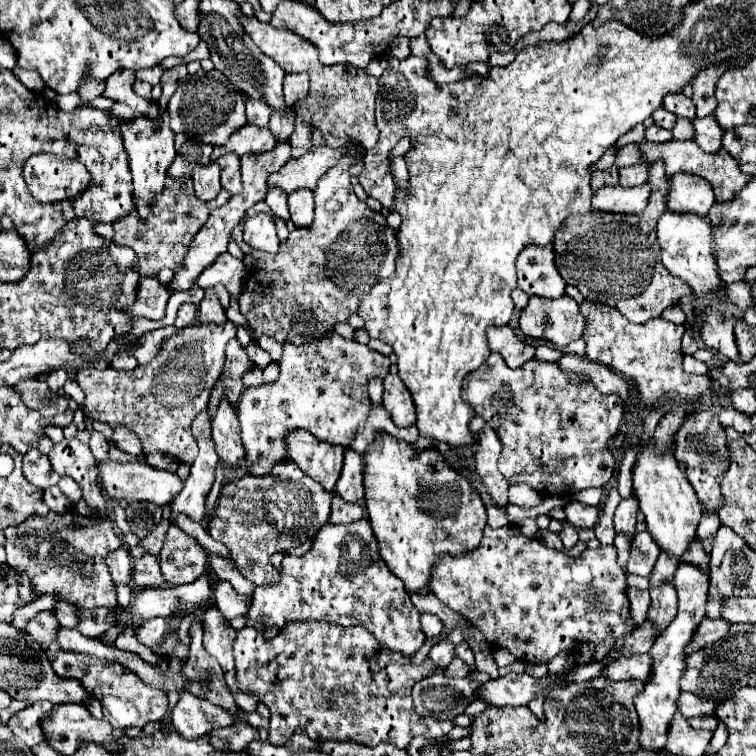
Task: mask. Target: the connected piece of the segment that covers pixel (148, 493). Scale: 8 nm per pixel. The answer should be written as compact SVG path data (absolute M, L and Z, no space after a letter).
M105 460L105 462L97 462L97 470L99 470L99 480L101 480L101 490L113 498L113 500L125 500L125 502L153 502L163 506L165 502L171 502L179 490L183 488L183 482L177 478L175 472L167 472L167 470L157 470L145 462L113 462L113 460Z

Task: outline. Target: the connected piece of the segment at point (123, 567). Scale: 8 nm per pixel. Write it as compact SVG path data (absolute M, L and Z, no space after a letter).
M117 548L107 556L107 566L111 572L111 580L115 586L131 582L131 556L127 548Z

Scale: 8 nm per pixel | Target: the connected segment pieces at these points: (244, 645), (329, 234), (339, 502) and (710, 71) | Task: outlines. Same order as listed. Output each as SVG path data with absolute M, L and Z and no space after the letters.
M302 620L289 622L281 632L269 642L251 626L237 632L235 638L235 666L237 666L237 686L239 690L255 696L271 712L269 742L273 746L283 746L295 728L307 730L309 738L317 742L325 740L351 740L365 746L377 746L379 742L395 744L397 748L407 748L415 736L429 736L441 740L453 728L451 721L439 721L415 714L412 688L415 682L423 680L435 666L427 658L425 664L415 666L407 656L395 654L385 646L375 642L375 636L362 626L335 626L324 621Z
M351 150L345 154L337 166L327 170L319 180L315 190L315 220L307 228L297 228L289 234L287 242L279 246L277 254L263 254L259 250L251 250L243 240L243 224L237 224L231 238L237 246L251 254L257 262L257 270L247 278L247 286L243 294L239 294L241 314L247 318L251 338L259 340L261 336L271 336L279 344L289 342L315 342L315 338L323 338L323 334L331 334L337 322L347 322L349 316L357 310L357 302L361 294L365 294L375 282L389 278L395 272L395 262L399 258L399 240L397 230L387 224L387 218L381 212L371 210L363 200L359 200L351 186L349 166L357 162L361 154Z
M335 494L333 504L331 504L331 524L347 524L353 520L359 520L363 516L363 508L359 506L359 502L343 502L343 498L339 498L339 494Z
M711 66L707 70L701 70L693 80L693 102L697 106L697 116L703 118L707 114L713 114L717 100L713 94L717 78L725 72L725 66Z

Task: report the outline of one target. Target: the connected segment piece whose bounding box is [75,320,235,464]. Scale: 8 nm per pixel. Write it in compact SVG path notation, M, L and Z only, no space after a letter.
M195 320L167 338L147 366L137 366L133 372L113 368L79 370L75 380L85 392L85 414L115 428L129 428L141 440L145 454L163 452L183 464L191 464L197 454L191 420L209 402L211 388L223 370L225 346L231 338L235 338L235 324L231 320L211 326L199 326L199 320Z

